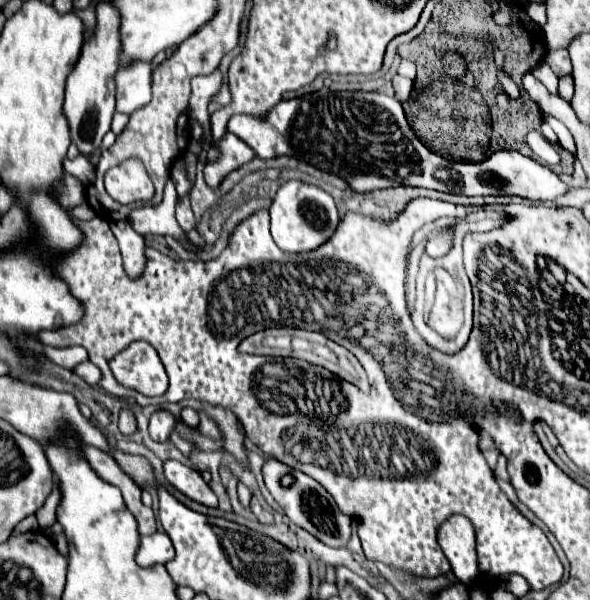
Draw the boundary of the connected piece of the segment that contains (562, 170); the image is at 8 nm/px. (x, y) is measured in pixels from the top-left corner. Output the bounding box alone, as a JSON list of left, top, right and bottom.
[550,150,574,174]

